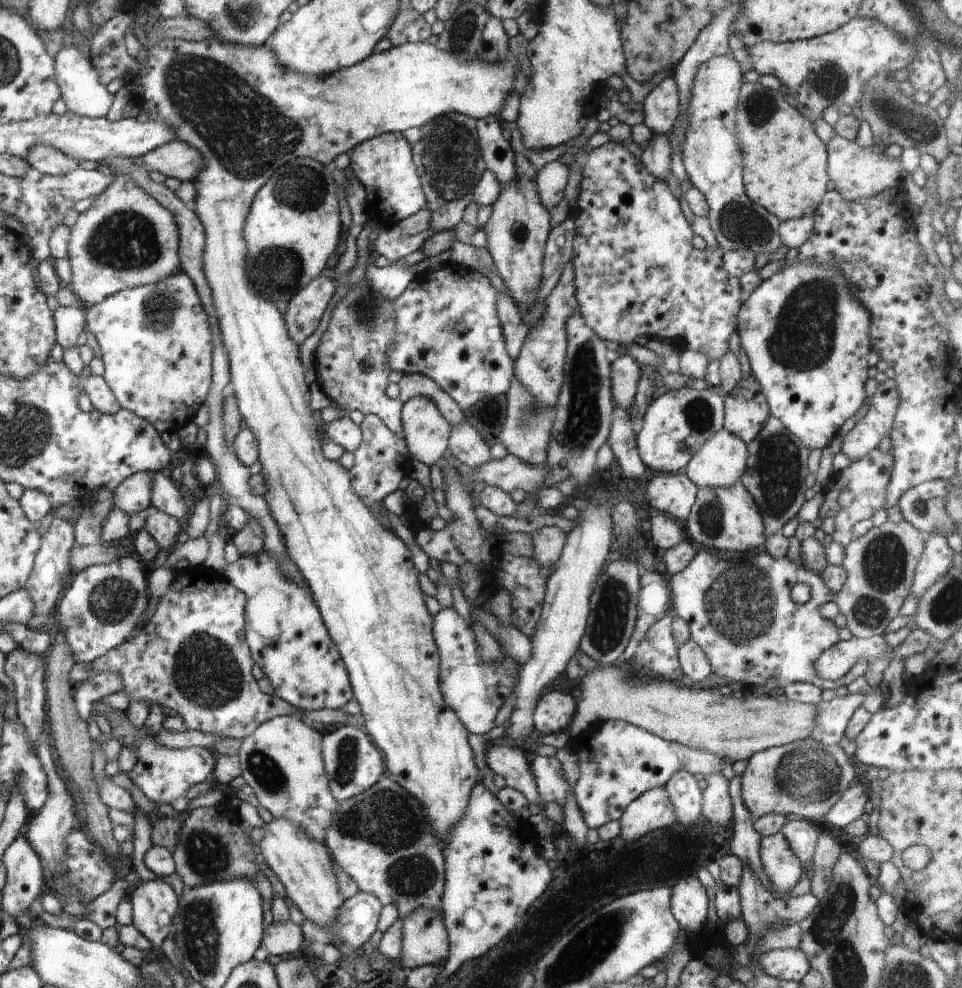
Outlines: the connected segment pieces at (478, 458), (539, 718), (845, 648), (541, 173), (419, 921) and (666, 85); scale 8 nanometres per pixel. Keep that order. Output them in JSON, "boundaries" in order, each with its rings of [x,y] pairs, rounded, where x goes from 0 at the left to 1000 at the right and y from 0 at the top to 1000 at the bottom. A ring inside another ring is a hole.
{"boundaries":[[[[486,426],[469,433],[467,454],[467,460],[484,473],[494,475],[510,467],[509,453]]],[[[582,699],[565,700],[555,717],[555,735],[563,743],[588,740],[596,730],[600,712],[594,703]]],[[[910,643],[902,647],[887,645],[881,649],[871,649],[857,658],[846,674],[852,686],[868,689],[881,682],[894,668],[909,670],[911,666],[923,662],[927,657],[921,652],[919,643]]],[[[580,161],[571,164],[558,173],[559,198],[569,214],[574,213],[586,200],[591,178],[591,168]]],[[[432,919],[422,929],[418,930],[418,962],[415,975],[420,980],[435,980],[436,978],[462,979],[463,973],[468,970],[468,950],[460,928],[455,927],[453,921]]],[[[699,77],[690,79],[670,98],[669,126],[684,136],[695,136],[706,114],[705,87]]]]}

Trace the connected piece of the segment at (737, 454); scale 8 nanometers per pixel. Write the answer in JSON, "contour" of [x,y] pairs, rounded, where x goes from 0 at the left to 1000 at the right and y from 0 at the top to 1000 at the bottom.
{"contour":[[[751,433],[721,460],[712,479],[726,494],[757,494],[775,478],[775,466],[775,448]]]}

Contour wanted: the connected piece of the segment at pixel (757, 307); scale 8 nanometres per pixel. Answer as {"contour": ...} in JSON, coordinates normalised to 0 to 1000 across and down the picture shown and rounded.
{"contour":[[[826,263],[825,266],[821,266],[821,269],[815,269],[811,275],[807,275],[805,279],[793,283],[790,289],[779,298],[777,302],[773,303],[769,314],[767,314],[767,320],[765,320],[765,334],[769,341],[769,348],[771,352],[775,355],[778,359],[778,364],[780,367],[780,372],[782,373],[782,379],[786,385],[788,385],[792,399],[796,402],[800,419],[823,438],[836,451],[839,451],[842,455],[848,455],[848,453],[859,453],[861,447],[863,447],[870,436],[877,431],[877,427],[881,423],[888,422],[894,412],[900,407],[900,385],[902,385],[902,358],[906,355],[904,352],[904,318],[902,314],[898,312],[892,306],[892,303],[886,298],[886,289],[884,285],[879,283],[879,279],[875,277],[875,272],[872,269],[865,269],[861,265],[851,265],[846,267],[846,265],[839,266],[838,264]]]}

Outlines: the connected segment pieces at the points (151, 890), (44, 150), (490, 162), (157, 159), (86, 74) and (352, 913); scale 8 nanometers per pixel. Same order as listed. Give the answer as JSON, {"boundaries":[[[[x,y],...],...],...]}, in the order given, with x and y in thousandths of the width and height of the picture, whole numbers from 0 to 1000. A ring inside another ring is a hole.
{"boundaries":[[[[167,889],[148,892],[134,903],[138,936],[160,960],[166,960],[177,943],[185,921],[186,907]]],[[[44,146],[35,148],[29,154],[28,163],[37,172],[52,178],[64,178],[82,169],[79,161],[71,160],[62,152],[53,148],[44,148]]],[[[515,117],[499,119],[495,123],[498,140],[498,149],[504,162],[507,173],[514,174],[518,184],[524,190],[532,188],[538,180],[536,164],[534,164],[534,151],[530,143],[524,141],[523,130]]],[[[184,140],[156,152],[146,158],[146,166],[154,174],[170,175],[170,178],[187,181],[189,184],[201,184],[202,178],[210,172],[212,160],[201,148],[187,144]]],[[[79,47],[63,49],[58,56],[58,75],[60,76],[61,88],[65,92],[64,101],[71,113],[91,119],[109,118],[116,107],[120,95],[114,94],[102,81],[102,73],[96,62]]],[[[373,901],[358,912],[345,941],[333,939],[318,930],[311,938],[316,949],[324,953],[336,956],[358,953],[366,960],[380,959],[385,947],[392,941],[397,918],[389,905]]]]}

